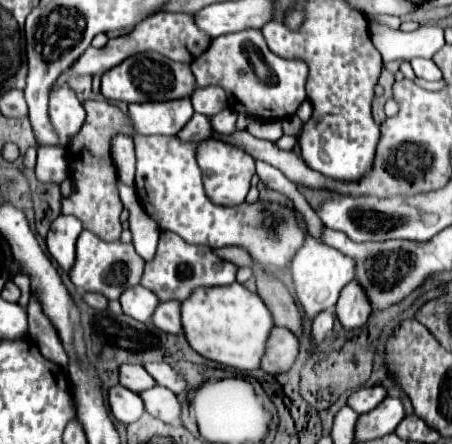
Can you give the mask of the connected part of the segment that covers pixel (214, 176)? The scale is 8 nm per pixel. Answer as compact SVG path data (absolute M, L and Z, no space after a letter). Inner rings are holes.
M209 138L209 140L197 144L197 162L203 172L205 194L209 196L209 200L213 200L215 204L221 204L221 206L237 206L237 204L245 202L245 196L249 192L249 182L255 174L255 160L249 154L245 154L243 150L239 150L231 144Z

